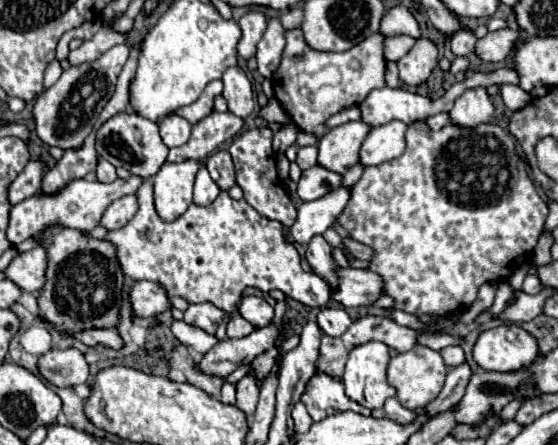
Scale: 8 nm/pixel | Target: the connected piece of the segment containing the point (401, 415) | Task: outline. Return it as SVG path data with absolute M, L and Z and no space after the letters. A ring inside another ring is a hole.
M389 398L383 408L371 412L373 418L391 418L391 420L395 420L395 422L413 422L413 414L415 414L415 412L403 408L403 406L397 402L397 398Z

